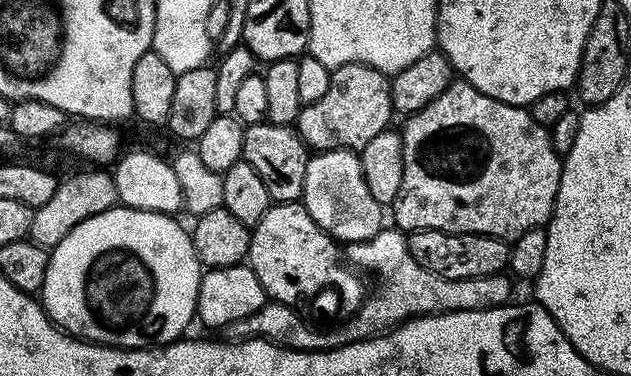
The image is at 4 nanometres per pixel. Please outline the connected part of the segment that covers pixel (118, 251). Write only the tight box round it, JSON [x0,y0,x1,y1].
[42,206,202,348]

